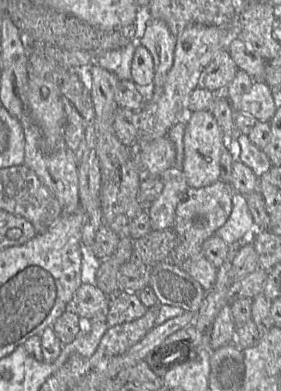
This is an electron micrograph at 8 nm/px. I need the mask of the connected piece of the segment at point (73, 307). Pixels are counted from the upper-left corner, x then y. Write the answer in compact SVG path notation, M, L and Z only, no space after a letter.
M81 283L74 293L68 310L83 321L106 321L111 298L96 285Z

